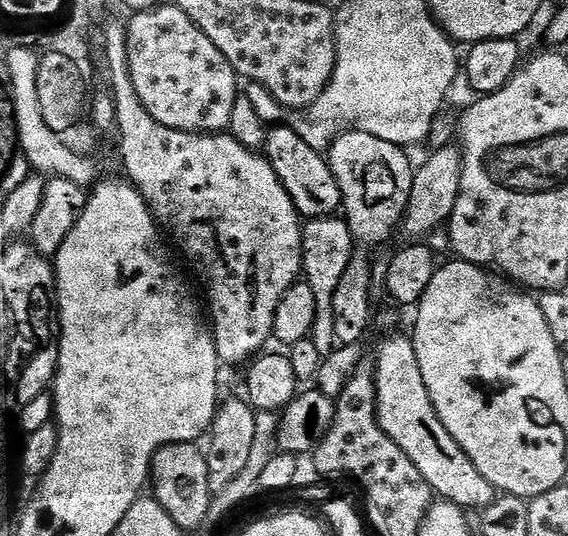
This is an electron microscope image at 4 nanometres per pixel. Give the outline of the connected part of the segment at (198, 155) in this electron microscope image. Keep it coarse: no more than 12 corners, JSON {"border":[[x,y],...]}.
{"border":[[105,27],[124,178],[248,364],[302,278],[303,220],[264,154],[172,131]]}

